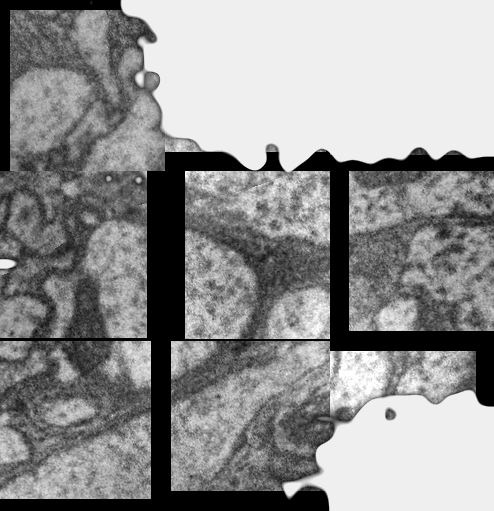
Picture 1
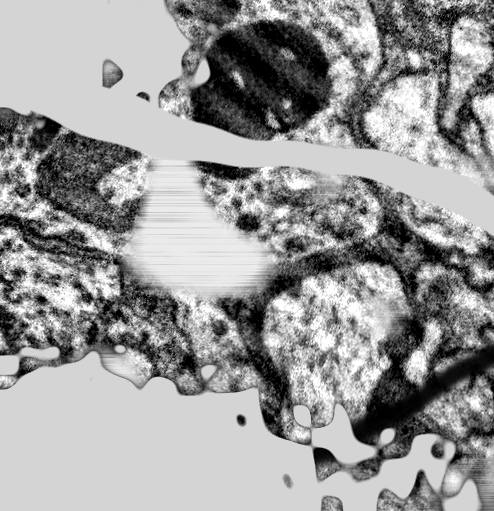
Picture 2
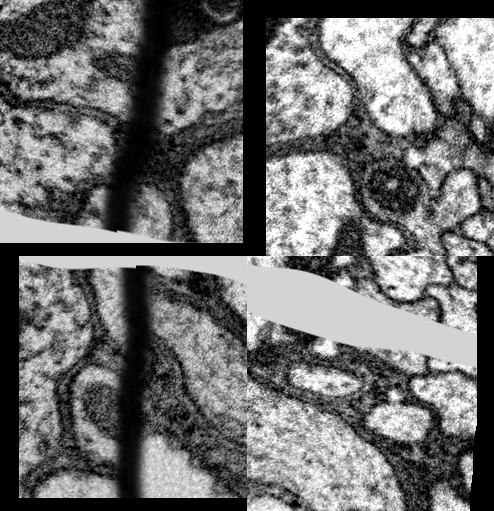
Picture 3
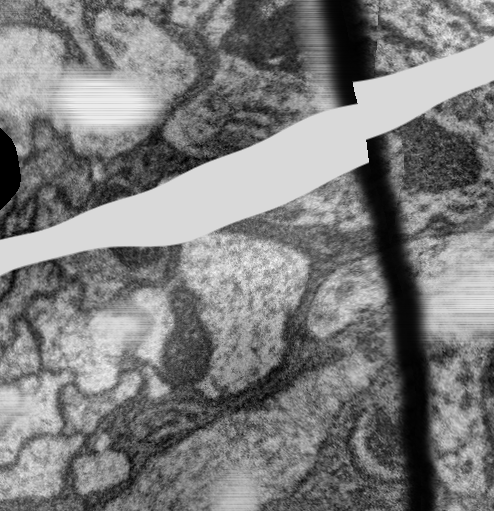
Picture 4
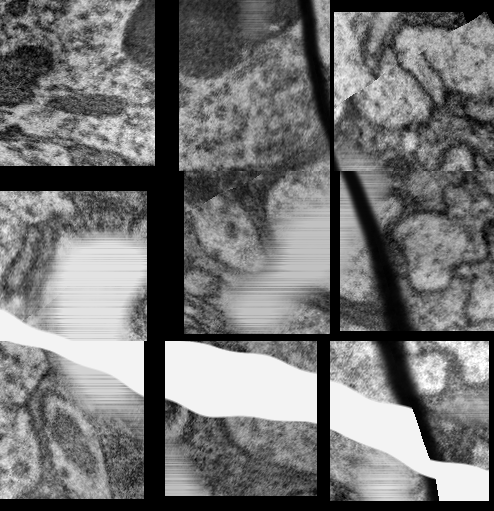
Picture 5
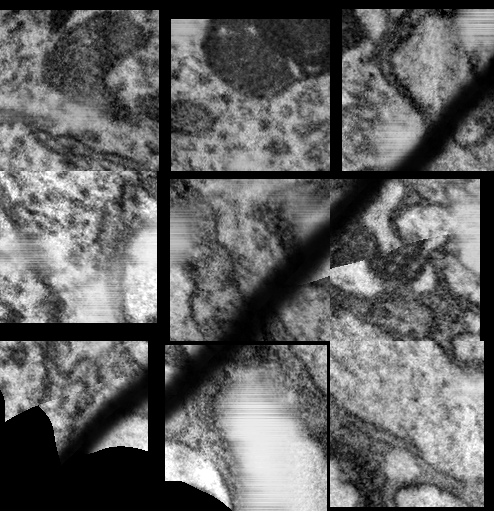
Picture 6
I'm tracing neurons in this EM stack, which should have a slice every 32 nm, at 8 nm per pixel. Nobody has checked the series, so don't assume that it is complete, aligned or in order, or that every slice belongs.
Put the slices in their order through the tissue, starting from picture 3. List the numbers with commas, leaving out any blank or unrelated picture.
3, 1, 5, 4, 6, 2

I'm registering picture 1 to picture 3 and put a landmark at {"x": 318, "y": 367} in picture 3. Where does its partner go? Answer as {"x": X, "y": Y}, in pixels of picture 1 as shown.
{"x": 74, "y": 394}

